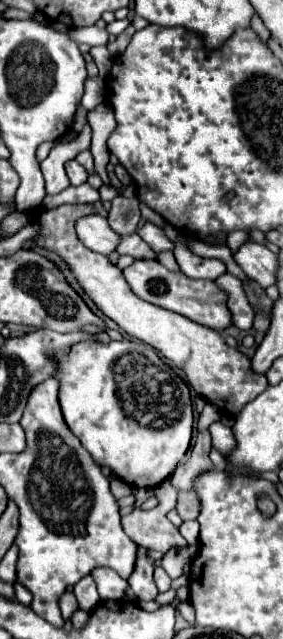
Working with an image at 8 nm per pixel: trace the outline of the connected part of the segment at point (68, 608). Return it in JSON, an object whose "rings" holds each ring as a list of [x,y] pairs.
{"rings":[[[67,590],[67,592],[63,594],[63,600],[61,600],[61,612],[63,612],[63,618],[65,618],[65,620],[71,620],[71,616],[73,616],[75,610],[79,610],[77,598],[75,598],[73,592]]]}

